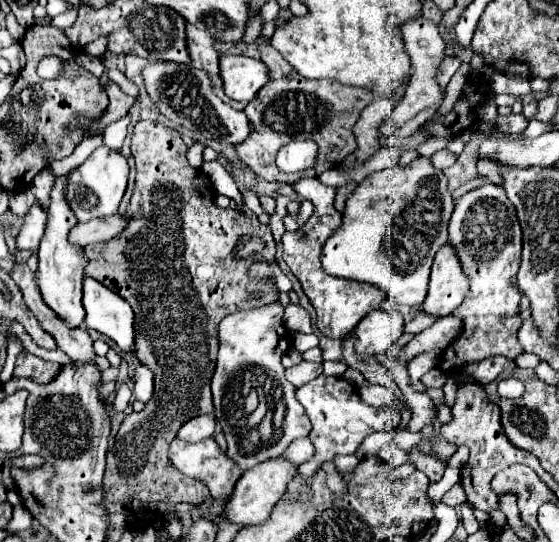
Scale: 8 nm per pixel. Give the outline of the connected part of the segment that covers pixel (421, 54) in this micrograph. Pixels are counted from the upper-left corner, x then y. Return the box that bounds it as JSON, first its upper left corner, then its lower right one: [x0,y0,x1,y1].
[384,16,444,126]

